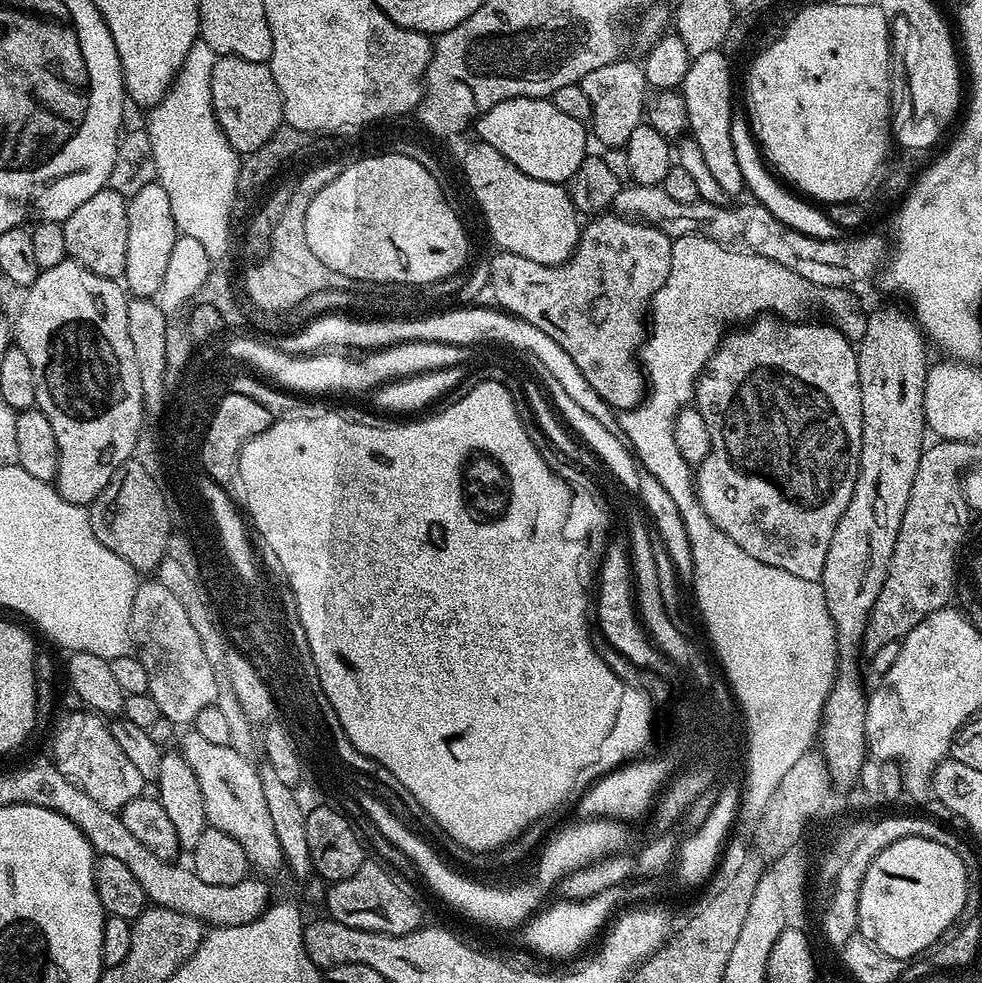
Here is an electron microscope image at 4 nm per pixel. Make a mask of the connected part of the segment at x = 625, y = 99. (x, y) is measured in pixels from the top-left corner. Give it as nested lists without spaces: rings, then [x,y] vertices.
[[[627,58],[610,62],[606,66],[598,66],[598,70],[590,70],[586,78],[580,80],[582,90],[590,100],[590,132],[600,146],[604,148],[622,148],[630,142],[630,134],[642,123],[646,116],[644,99],[650,94],[643,67]]]

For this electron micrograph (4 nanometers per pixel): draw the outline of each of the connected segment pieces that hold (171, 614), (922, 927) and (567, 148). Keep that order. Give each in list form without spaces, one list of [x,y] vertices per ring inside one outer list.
[[[155,578],[145,580],[148,580],[145,584],[143,581],[136,586],[130,626],[133,645],[138,649],[142,666],[146,666],[146,674],[150,674],[148,695],[154,698],[154,702],[158,702],[160,715],[168,718],[175,726],[191,725],[202,710],[215,705],[216,695],[221,687],[216,681],[218,672],[210,666],[206,654],[202,654],[202,642],[198,642],[198,634],[194,626],[190,626],[190,617],[186,615],[182,602],[178,602],[178,598],[174,598],[174,594],[170,594],[170,590],[166,590],[166,586],[162,586],[159,580]]]
[[[902,838],[882,849],[870,862],[870,868],[862,878],[861,888],[858,890],[859,935],[865,936],[873,946],[882,950],[882,954],[890,954],[890,958],[898,958],[905,962],[911,961],[911,956],[924,951],[927,953],[943,933],[955,923],[963,912],[966,896],[966,868],[954,850],[930,838]]]
[[[523,96],[498,102],[498,106],[476,117],[475,128],[480,135],[477,136],[479,143],[494,146],[494,150],[514,162],[522,174],[530,174],[530,178],[538,178],[542,182],[567,185],[590,152],[590,132],[585,122],[562,114],[548,98]]]

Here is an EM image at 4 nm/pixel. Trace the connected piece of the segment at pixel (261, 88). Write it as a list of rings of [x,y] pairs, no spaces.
[[[217,56],[214,70],[210,74],[210,98],[214,106],[216,121],[226,134],[230,146],[238,154],[258,150],[284,124],[284,99],[280,97],[278,82],[274,82],[271,67],[265,62],[250,62],[237,56]]]

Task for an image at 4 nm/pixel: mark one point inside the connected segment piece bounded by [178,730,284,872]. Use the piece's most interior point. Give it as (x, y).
(232, 795)

